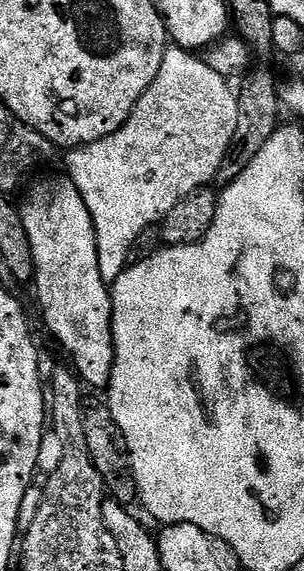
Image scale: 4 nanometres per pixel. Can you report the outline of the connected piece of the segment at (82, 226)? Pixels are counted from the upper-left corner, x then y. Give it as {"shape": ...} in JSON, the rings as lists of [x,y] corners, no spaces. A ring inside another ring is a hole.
{"shape":[[[68,177],[40,180],[23,197],[20,210],[32,245],[32,288],[38,294],[42,319],[55,341],[70,354],[77,378],[83,384],[105,388],[114,364],[114,334],[110,329],[110,287],[102,280],[98,264],[92,213],[88,213],[80,189]]]}

